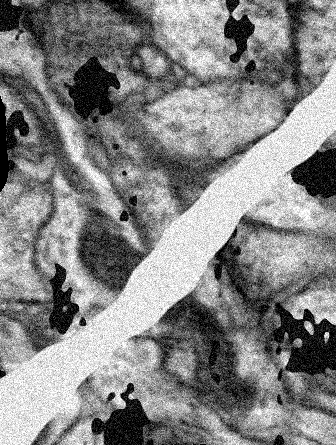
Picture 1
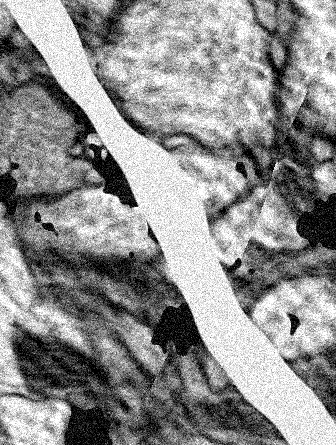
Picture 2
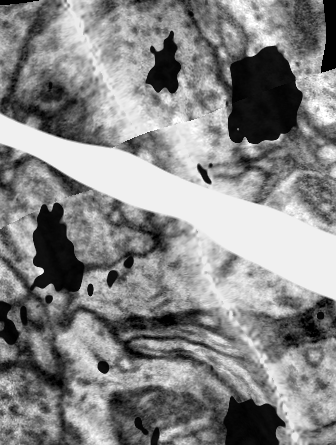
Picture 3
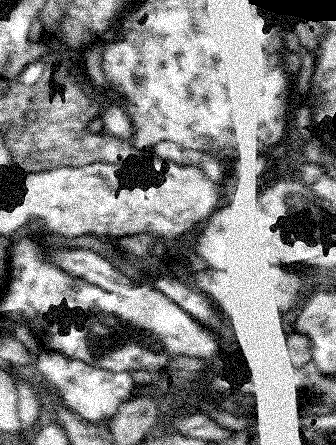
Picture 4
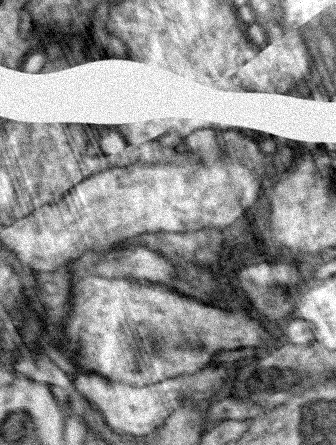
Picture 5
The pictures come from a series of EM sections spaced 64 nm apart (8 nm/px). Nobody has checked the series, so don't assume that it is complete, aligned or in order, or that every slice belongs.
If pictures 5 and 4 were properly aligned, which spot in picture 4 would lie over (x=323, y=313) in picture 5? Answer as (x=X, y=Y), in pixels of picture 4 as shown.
(x=326, y=330)

